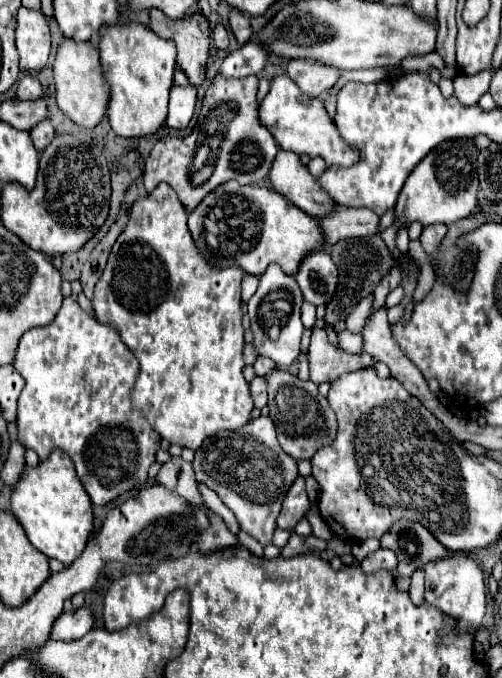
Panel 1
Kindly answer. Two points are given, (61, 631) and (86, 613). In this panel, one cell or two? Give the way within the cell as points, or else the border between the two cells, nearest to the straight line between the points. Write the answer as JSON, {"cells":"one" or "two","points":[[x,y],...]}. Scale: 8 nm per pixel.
{"cells":"one","points":[[77,629]]}

